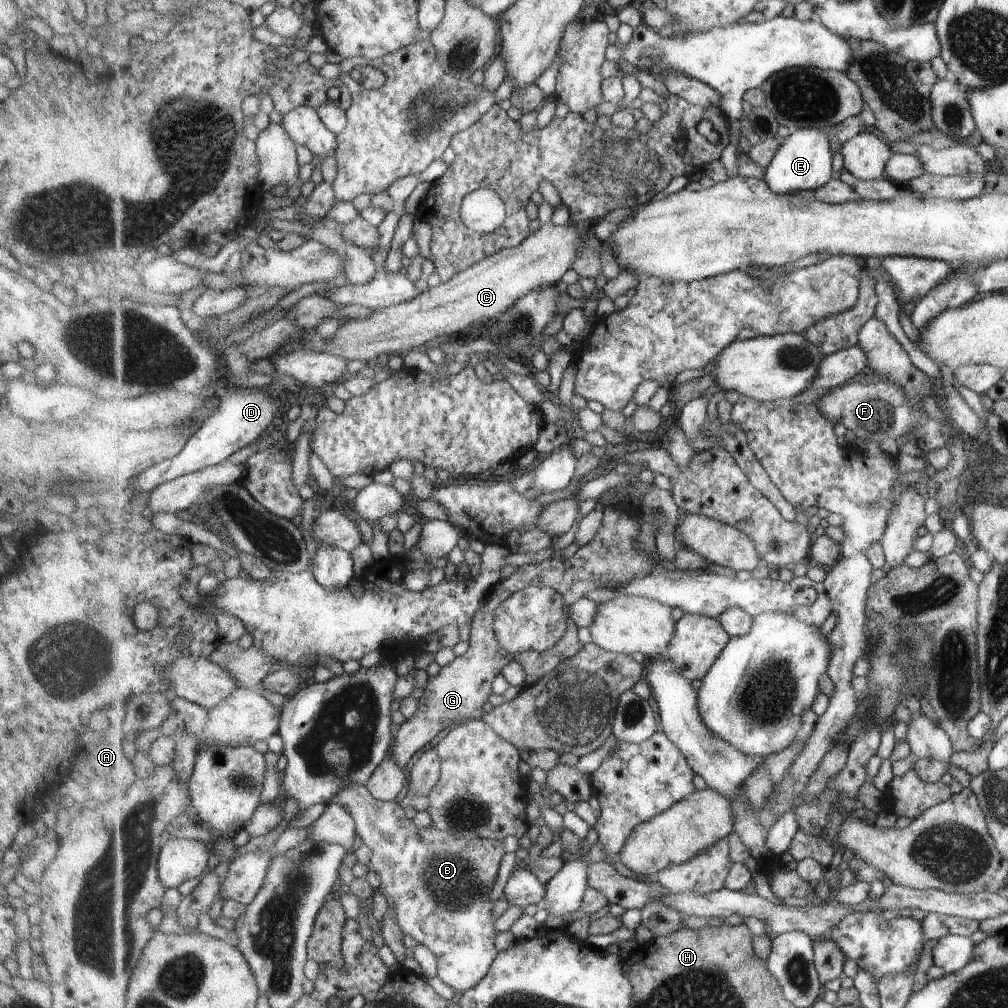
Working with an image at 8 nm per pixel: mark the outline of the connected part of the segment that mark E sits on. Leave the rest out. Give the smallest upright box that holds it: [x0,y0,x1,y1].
[765,128,834,194]

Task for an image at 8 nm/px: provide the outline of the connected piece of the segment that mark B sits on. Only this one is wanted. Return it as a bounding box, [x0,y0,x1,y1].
[333,786,506,996]

